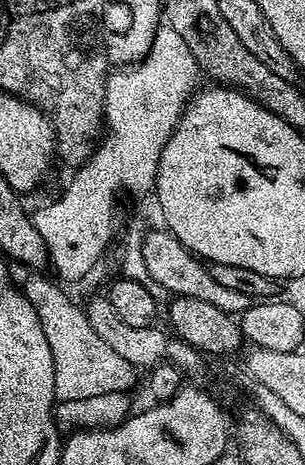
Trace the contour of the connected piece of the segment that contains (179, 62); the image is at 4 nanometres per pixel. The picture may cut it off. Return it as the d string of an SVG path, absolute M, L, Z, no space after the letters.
M162 25L152 41L152 49L139 63L115 70L107 78L104 138L99 142L93 157L71 174L74 176L63 189L58 203L50 203L32 215L36 233L44 237L44 245L50 254L49 266L54 267L53 274L59 280L84 278L105 253L106 246L114 235L114 210L118 207L114 195L121 191L127 191L130 195L142 195L149 187L151 190L157 184L158 166L164 153L164 145L168 145L172 133L178 128L182 112L199 86L198 75L200 76L198 62L196 57L190 55L188 45L184 45L184 37L180 37L180 33L173 31L169 25Z

